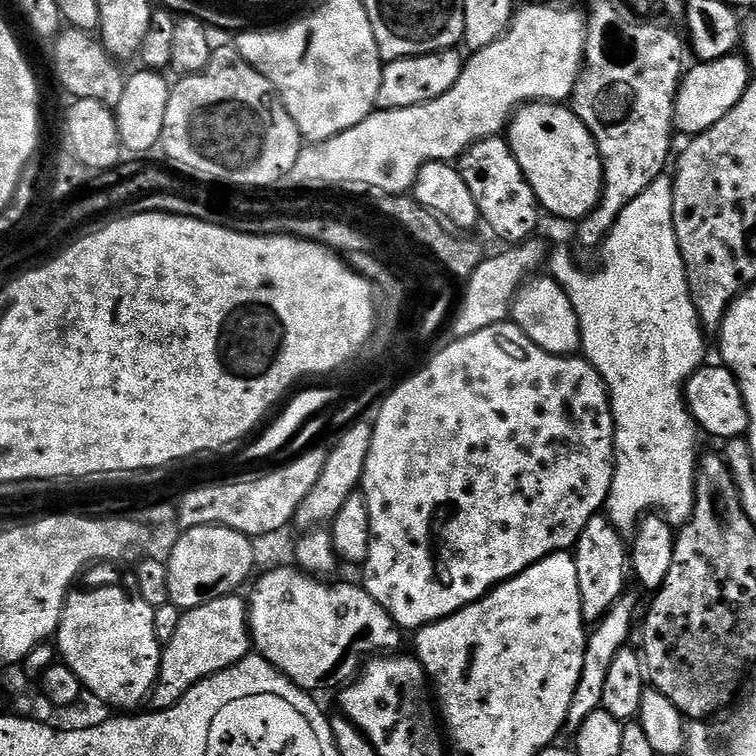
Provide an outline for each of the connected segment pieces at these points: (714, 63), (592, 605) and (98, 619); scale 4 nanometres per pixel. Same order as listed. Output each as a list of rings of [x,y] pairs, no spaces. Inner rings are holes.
[[[733,54],[717,60],[696,62],[685,71],[680,89],[676,91],[676,123],[675,131],[684,138],[700,136],[710,126],[722,122],[738,102],[746,94],[748,85],[753,83],[753,69],[743,55]]]
[[[604,514],[592,516],[590,522],[586,522],[582,534],[576,539],[574,555],[578,566],[578,594],[582,594],[582,618],[585,625],[599,624],[600,620],[606,618],[606,614],[610,614],[612,607],[626,594],[627,588],[624,587],[627,586],[628,580],[630,584],[630,548],[626,540],[624,544],[624,540],[622,533],[608,521],[607,515]]]
[[[96,588],[93,592],[79,592],[73,590],[68,593],[68,601],[64,603],[64,613],[60,619],[60,628],[57,630],[54,640],[58,645],[59,655],[62,657],[63,663],[68,665],[70,670],[74,670],[74,674],[81,682],[85,693],[93,692],[98,699],[104,704],[109,704],[112,708],[120,708],[116,710],[136,710],[140,703],[147,701],[152,695],[152,689],[156,686],[156,680],[160,677],[160,654],[162,645],[160,639],[154,634],[154,614],[156,609],[140,597],[139,592],[124,588]]]

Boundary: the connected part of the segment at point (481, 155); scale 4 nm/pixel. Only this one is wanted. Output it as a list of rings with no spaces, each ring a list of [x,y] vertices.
[[[498,135],[478,141],[475,146],[465,150],[458,161],[458,167],[470,194],[474,194],[474,202],[480,204],[483,223],[488,223],[496,231],[497,238],[512,239],[512,242],[529,239],[531,232],[528,231],[540,224],[542,209],[536,201],[530,182],[522,174],[518,158],[514,158],[514,150],[508,145],[507,139]]]

